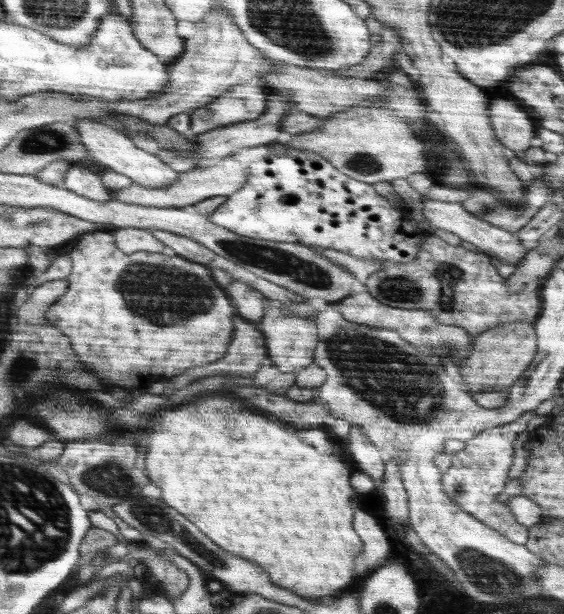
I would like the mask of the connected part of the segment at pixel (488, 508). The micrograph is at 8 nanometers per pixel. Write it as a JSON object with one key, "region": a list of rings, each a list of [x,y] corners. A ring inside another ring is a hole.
{"region":[[[528,410],[512,423],[488,428],[472,439],[466,439],[464,448],[451,455],[452,464],[442,471],[442,488],[448,497],[466,509],[470,515],[491,526],[496,532],[508,537],[516,544],[525,545],[530,538],[529,528],[540,522],[540,508],[534,500],[524,495],[512,496],[506,502],[496,502],[494,498],[504,490],[506,474],[511,472],[512,460],[515,460],[515,441],[520,432],[527,431],[526,426],[535,416],[534,410]]]}

